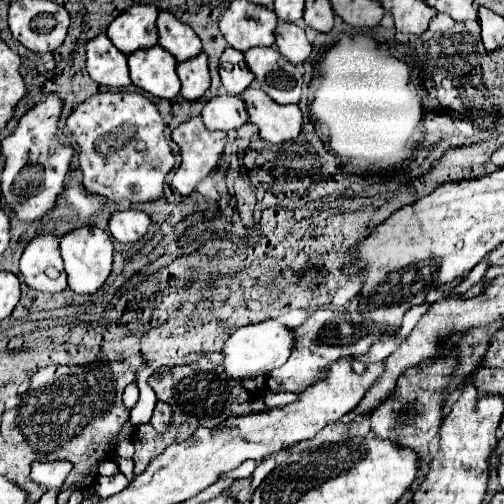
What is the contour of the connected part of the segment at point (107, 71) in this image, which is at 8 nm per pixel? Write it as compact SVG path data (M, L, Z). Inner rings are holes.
M98 34L88 40L88 74L94 82L106 84L112 88L122 88L130 84L126 56L112 48L112 42L106 34Z

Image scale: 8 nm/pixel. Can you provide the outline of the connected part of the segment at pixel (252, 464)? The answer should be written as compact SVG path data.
M247 460L242 463L238 468L223 474L223 477L229 477L232 479L247 478L250 477L256 468L256 462L254 460Z

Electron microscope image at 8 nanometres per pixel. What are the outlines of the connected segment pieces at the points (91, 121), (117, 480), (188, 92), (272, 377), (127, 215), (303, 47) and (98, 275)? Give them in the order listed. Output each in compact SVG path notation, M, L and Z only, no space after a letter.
M98 92L82 102L66 120L64 130L72 134L72 142L80 150L80 170L84 172L84 188L92 194L102 194L112 202L128 200L148 202L162 196L164 178L176 164L176 154L172 152L168 140L164 138L162 116L144 94L140 92Z
M118 470L114 476L98 476L96 482L94 482L94 490L100 498L108 498L108 496L114 496L118 492L122 492L124 488L128 486L128 480L126 476Z
M200 52L198 56L180 62L178 66L178 78L182 82L180 96L186 100L198 100L204 96L206 88L210 86L210 74L208 74L208 62L206 54Z
M316 310L304 324L292 330L294 336L294 348L290 352L290 358L284 366L272 370L266 374L264 386L270 392L294 392L300 394L320 372L332 362L338 360L340 356L352 354L360 356L366 354L368 348L382 336L382 330L376 322L370 320L354 320L350 314L340 312L340 310Z
M116 210L108 220L110 234L120 242L136 242L140 240L150 226L148 214L142 210Z
M278 20L276 46L282 52L282 56L292 64L302 64L312 52L312 46L304 34L304 28L286 20Z
M84 226L68 232L60 238L60 252L64 258L64 268L68 274L68 288L72 288L78 294L92 294L96 292L104 280L108 278L112 270L112 240L110 234L96 228L96 226Z

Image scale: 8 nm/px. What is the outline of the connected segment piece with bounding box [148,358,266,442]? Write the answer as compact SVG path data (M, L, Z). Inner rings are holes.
M200 358L194 364L176 366L162 374L152 374L148 384L152 384L158 400L168 402L174 410L174 422L166 432L170 442L186 440L198 428L198 424L208 424L208 428L212 428L212 424L222 424L228 416L244 416L266 410L262 394L244 390L240 380L224 376L224 372L220 372L220 364L214 364L206 358Z

